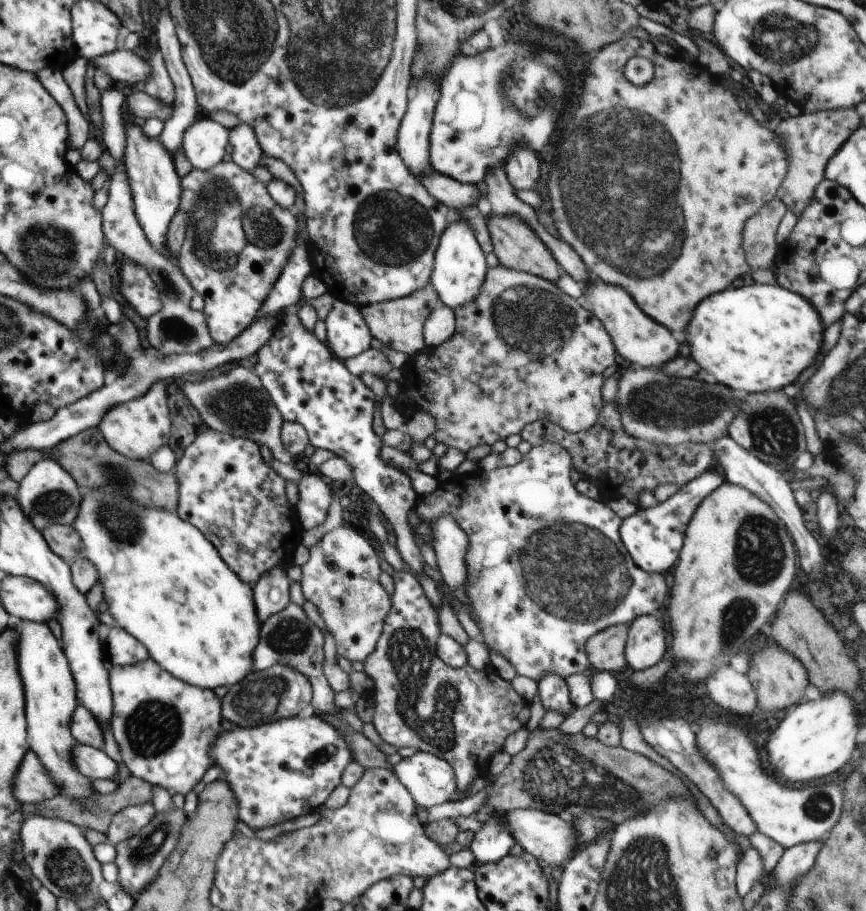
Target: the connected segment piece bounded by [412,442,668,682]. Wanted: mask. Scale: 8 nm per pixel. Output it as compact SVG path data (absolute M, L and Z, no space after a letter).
M544 442L532 447L530 452L522 455L522 460L511 467L497 468L493 471L486 471L482 468L470 474L454 476L444 483L439 483L436 490L426 496L420 496L417 504L413 508L419 514L421 523L412 528L413 533L418 534L423 540L431 545L430 524L437 517L450 514L457 521L461 530L464 530L469 541L469 548L465 555L465 565L467 566L467 582L463 588L470 600L469 614L472 620L480 626L484 642L490 652L496 652L504 656L516 670L517 675L523 675L536 682L548 673L557 673L562 679L577 673L590 674L593 670L585 652L585 643L594 634L604 631L606 628L623 623L630 625L638 616L648 615L662 608L662 604L668 598L668 586L666 586L665 576L662 573L648 573L641 570L629 556L624 544L619 536L619 529L622 520L606 504L606 498L601 500L591 499L582 495L570 479L572 470L572 460L570 454L556 442Z

